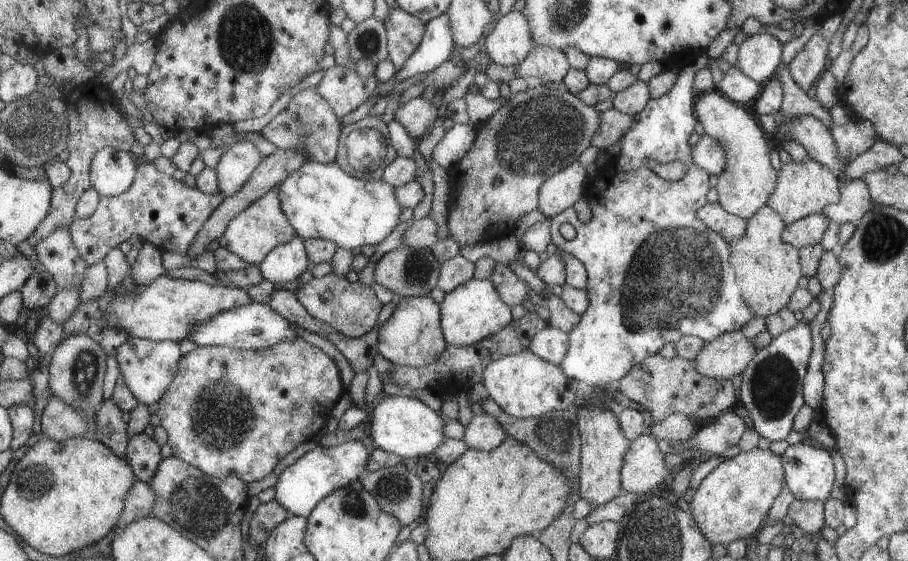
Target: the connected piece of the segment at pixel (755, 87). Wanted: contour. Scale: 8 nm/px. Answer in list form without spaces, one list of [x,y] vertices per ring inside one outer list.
[[[730,67],[727,72],[723,73],[723,78],[715,86],[722,96],[736,104],[747,104],[749,100],[756,99],[761,88],[761,84],[745,76],[736,67]]]

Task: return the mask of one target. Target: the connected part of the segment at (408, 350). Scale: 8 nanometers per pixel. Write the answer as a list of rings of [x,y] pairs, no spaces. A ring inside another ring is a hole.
[[[427,296],[399,298],[392,313],[377,330],[376,350],[394,366],[432,364],[447,347],[440,328],[440,306]]]

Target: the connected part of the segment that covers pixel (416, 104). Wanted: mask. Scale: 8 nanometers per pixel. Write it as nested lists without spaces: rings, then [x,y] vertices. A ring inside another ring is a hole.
[[[422,96],[411,98],[398,106],[393,119],[401,124],[409,137],[419,141],[431,131],[431,124],[437,118],[437,109],[434,101],[428,98]]]

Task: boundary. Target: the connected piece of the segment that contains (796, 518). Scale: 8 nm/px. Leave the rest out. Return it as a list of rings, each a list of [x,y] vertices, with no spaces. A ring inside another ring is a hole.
[[[794,499],[783,513],[786,513],[788,518],[796,526],[799,526],[801,530],[814,534],[824,527],[823,508],[823,501],[803,501]]]

